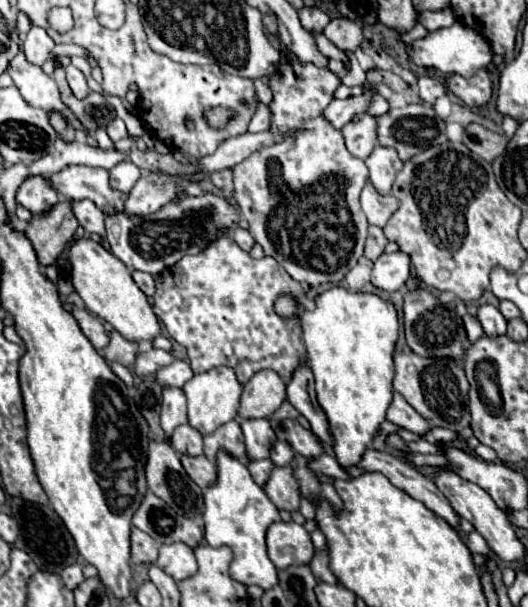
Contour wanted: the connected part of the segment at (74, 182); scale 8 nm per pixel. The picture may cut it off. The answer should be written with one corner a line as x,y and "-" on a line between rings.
73,165
47,175
61,199
89,199
107,215
123,211
127,195
109,187
109,171
101,167

